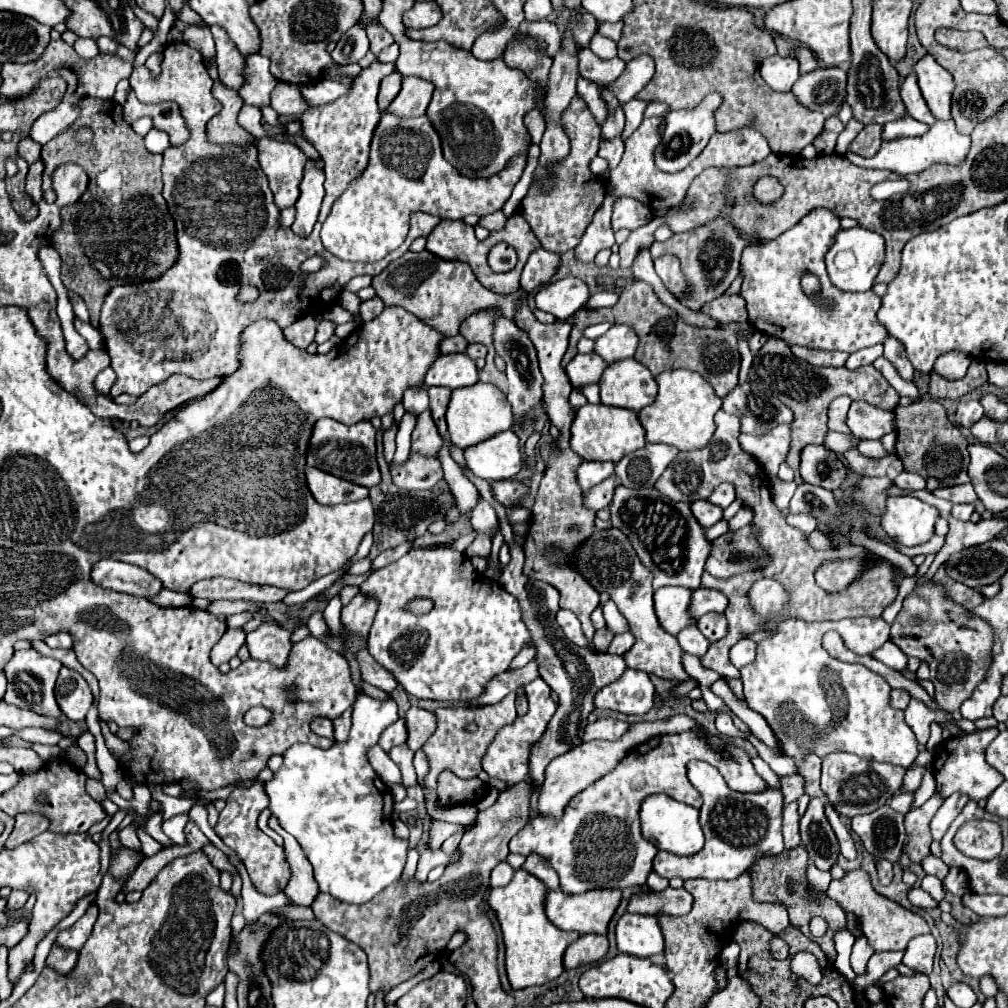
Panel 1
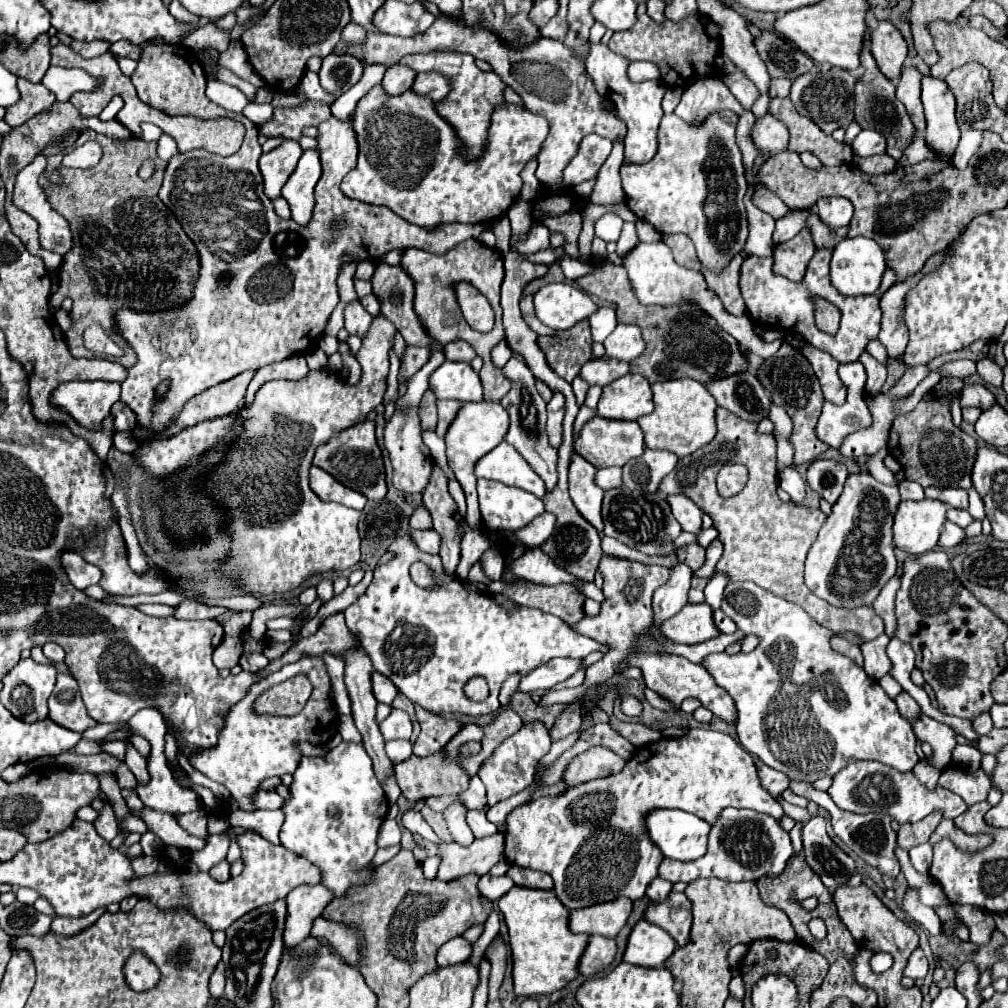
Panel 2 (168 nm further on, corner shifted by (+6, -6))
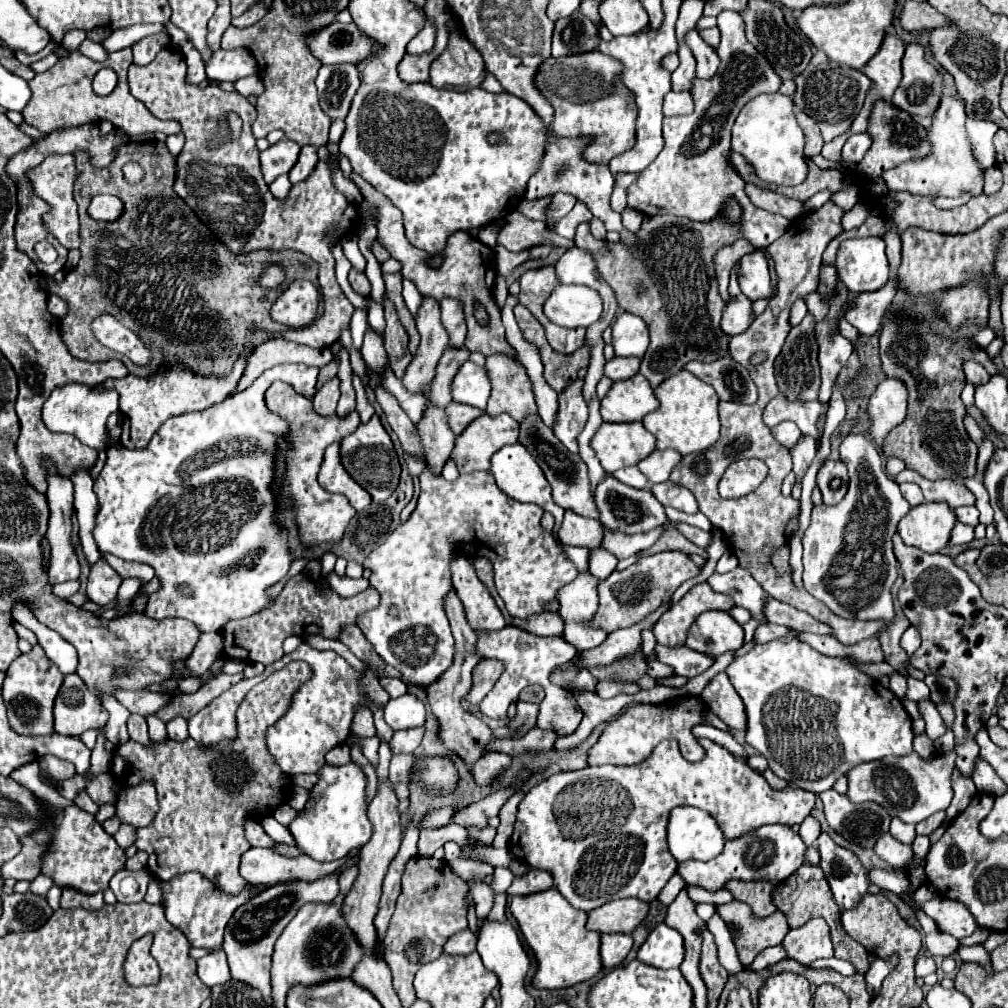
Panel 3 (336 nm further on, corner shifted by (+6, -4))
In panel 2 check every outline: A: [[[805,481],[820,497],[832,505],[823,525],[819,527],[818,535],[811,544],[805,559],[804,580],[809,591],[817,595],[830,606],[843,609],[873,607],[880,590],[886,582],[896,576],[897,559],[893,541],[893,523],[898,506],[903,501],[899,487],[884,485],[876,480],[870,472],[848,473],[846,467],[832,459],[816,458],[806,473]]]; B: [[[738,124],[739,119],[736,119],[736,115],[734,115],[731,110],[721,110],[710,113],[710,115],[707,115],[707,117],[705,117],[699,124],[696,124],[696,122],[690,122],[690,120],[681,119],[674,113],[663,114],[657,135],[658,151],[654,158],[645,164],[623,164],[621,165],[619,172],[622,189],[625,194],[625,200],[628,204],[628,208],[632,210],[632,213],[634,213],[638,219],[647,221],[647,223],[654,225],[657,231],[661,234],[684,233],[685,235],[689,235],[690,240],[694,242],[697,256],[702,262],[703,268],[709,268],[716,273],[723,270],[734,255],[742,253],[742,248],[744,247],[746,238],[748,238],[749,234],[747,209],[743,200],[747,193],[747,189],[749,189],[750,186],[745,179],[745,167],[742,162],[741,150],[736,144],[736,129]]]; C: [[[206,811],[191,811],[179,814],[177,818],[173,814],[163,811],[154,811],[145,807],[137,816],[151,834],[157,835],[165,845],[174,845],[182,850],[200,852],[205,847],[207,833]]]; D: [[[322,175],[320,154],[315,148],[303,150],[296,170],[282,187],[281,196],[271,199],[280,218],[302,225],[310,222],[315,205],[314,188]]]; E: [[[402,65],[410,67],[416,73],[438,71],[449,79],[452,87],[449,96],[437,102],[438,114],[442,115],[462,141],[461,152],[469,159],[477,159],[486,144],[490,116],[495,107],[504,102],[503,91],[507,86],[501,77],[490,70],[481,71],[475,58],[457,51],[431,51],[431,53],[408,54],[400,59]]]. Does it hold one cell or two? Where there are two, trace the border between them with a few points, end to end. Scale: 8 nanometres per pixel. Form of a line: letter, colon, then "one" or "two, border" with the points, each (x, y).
A: two, border (849, 473), (844, 481), (841, 493), (832, 506)
B: one
C: two, border (177, 818), (177, 822), (183, 828), (195, 836), (205, 839)
D: two, border (280, 196), (287, 202), (291, 219)
E: one

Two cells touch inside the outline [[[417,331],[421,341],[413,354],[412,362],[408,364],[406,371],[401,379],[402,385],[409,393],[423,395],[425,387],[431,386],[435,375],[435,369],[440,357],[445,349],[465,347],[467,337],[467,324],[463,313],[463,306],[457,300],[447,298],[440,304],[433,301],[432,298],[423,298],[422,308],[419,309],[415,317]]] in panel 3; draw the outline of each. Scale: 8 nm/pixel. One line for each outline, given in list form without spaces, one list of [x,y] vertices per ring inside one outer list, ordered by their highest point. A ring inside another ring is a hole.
[[[423,298],[415,323],[421,341],[401,382],[409,393],[419,396],[423,395],[425,387],[431,386],[436,366],[447,349],[449,338],[441,323],[440,305],[432,298]]]
[[[447,298],[440,302],[441,323],[448,332],[447,348],[465,347],[467,337],[467,324],[463,313],[463,306],[457,300]]]

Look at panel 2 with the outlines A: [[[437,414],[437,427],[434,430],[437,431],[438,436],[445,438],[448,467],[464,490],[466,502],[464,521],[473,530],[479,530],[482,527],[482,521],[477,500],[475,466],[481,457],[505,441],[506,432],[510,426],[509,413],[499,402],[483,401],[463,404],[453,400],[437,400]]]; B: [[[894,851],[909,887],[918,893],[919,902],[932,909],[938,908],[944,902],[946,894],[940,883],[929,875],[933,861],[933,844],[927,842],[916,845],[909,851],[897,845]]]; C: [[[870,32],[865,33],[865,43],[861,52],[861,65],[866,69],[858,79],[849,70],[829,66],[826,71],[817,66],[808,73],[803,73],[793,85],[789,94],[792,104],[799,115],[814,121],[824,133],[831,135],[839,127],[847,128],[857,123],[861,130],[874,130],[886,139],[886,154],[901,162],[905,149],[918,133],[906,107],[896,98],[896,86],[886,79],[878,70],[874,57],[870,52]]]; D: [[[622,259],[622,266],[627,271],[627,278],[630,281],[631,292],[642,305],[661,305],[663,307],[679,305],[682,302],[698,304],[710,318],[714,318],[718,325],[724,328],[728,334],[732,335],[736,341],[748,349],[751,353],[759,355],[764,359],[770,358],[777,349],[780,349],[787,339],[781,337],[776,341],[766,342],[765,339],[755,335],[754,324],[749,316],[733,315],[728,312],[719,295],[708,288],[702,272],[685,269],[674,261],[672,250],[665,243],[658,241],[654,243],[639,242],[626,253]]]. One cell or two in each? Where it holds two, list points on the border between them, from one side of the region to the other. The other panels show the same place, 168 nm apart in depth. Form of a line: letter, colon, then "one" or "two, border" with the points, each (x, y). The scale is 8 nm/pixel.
A: two, border (462, 403), (453, 420), (444, 436)
B: two, border (909, 851), (908, 858), (912, 866), (922, 874), (928, 874)
C: two, border (859, 79), (854, 85), (853, 112), (855, 122)
D: one

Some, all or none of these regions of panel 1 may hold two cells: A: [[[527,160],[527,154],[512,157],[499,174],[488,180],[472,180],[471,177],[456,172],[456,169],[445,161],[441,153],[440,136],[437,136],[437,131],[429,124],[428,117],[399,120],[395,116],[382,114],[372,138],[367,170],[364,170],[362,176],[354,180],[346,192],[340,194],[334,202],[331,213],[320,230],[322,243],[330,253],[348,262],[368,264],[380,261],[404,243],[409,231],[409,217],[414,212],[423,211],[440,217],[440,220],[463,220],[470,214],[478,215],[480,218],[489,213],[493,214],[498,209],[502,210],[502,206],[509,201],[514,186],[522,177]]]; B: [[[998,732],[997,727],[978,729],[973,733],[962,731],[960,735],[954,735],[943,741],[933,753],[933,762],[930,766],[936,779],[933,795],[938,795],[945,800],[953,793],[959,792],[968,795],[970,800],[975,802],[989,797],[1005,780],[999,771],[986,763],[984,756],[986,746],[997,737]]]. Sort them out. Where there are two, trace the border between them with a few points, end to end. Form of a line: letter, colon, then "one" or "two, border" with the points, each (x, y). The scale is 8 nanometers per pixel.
A: one
B: one

